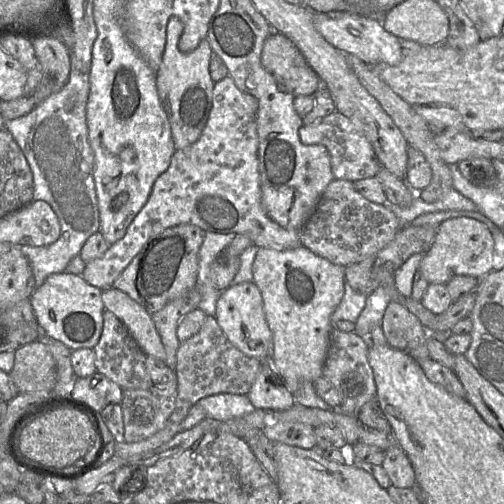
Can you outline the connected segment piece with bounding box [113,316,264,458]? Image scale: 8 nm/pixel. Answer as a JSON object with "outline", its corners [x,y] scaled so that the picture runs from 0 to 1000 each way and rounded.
{"outline":[[[411,627],[399,653],[353,688],[347,724],[351,788],[347,812],[329,845],[286,873],[230,879],[224,905],[270,907],[315,889],[359,855],[359,841],[375,812],[401,790],[435,780],[490,784],[522,720],[524,716],[492,706],[466,688],[452,675],[427,629]]]}

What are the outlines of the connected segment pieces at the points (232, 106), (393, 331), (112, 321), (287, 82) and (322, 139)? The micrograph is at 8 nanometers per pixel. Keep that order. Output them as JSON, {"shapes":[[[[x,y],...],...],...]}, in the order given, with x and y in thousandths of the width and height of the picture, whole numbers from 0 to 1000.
{"shapes":[[[[456,149],[427,163],[419,220],[395,276],[379,290],[345,302],[333,335],[306,361],[292,401],[252,452],[246,470],[218,486],[202,510],[171,522],[161,544],[163,550],[177,563],[200,575],[222,569],[226,558],[298,472],[321,462],[331,452],[357,444],[381,444],[409,460],[484,464],[502,478],[504,488],[514,492],[562,498],[599,488],[593,460],[569,456],[552,446],[530,427],[520,407],[510,222],[512,198],[504,190],[476,181]]],[[[772,599],[756,651],[772,687],[802,698],[825,718],[853,710],[847,675],[859,667],[857,661],[798,603]]],[[[220,617],[204,619],[204,651],[185,690],[192,738],[234,762],[242,772],[298,772],[306,762],[290,730],[292,702],[278,690],[250,647]]],[[[542,62],[518,105],[520,131],[583,192],[621,190],[639,163],[589,91],[563,67]]],[[[669,218],[631,246],[601,246],[593,256],[593,274],[603,288],[635,286],[649,296],[663,355],[704,361],[742,351],[756,333],[744,300],[722,264]]]]}

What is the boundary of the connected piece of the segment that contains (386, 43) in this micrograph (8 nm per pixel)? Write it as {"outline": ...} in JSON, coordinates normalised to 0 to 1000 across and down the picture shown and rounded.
{"outline":[[[623,24],[621,48],[651,85],[728,129],[788,129],[802,109],[792,75],[762,58],[756,34],[718,32],[694,24]]]}

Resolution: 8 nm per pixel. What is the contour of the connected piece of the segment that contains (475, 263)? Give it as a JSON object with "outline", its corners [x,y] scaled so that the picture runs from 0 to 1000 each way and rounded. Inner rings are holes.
{"outline":[[[907,431],[877,440],[853,494],[837,508],[829,534],[851,563],[885,563],[905,546],[954,554],[978,536],[982,478],[970,452],[956,440]]]}

